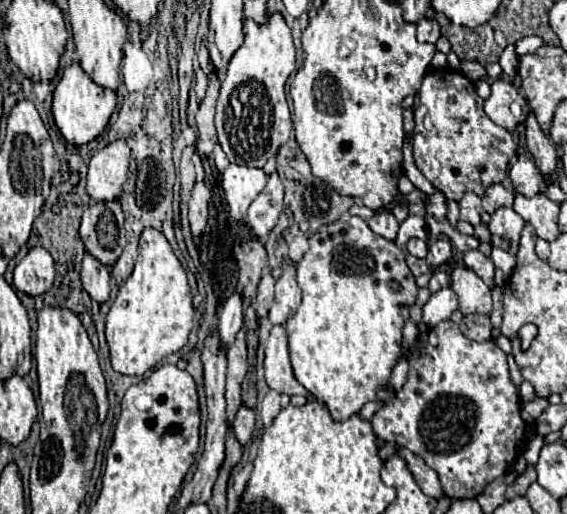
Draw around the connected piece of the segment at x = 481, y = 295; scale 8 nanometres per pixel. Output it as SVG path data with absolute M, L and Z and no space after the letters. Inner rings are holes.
M456 266L452 270L452 290L458 294L462 314L490 314L492 312L492 298L490 288L478 278L472 270L464 266Z

